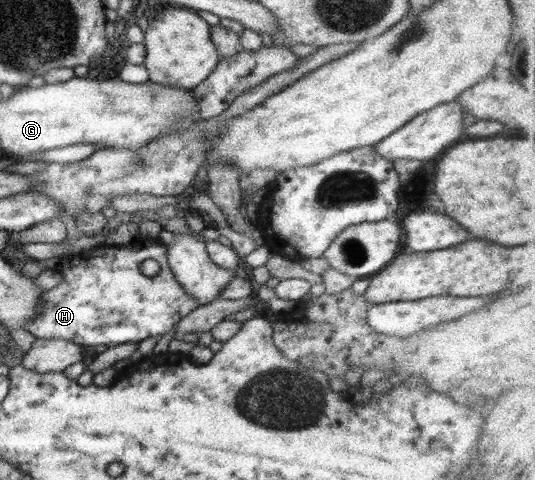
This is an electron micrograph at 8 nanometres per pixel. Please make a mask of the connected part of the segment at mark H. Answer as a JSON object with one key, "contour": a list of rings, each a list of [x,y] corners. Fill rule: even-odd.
{"contour":[[[142,238],[125,245],[106,245],[96,248],[96,252],[62,256],[57,270],[62,274],[62,282],[56,287],[42,294],[42,314],[36,316],[26,330],[37,339],[55,338],[79,345],[97,346],[105,344],[107,347],[124,343],[140,343],[146,338],[158,337],[160,334],[170,332],[181,318],[188,316],[200,306],[196,298],[192,298],[184,288],[178,284],[174,273],[168,264],[168,247],[158,240]],[[148,258],[157,260],[160,271],[155,276],[146,276],[140,269],[140,264]]]}

